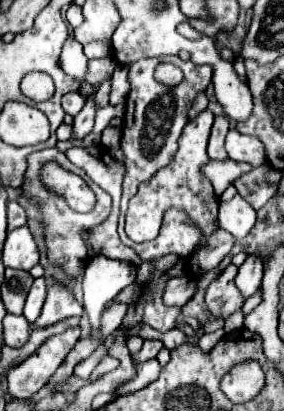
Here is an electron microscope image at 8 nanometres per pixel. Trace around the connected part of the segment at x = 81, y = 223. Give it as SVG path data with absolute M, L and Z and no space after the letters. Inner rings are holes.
M56 147L30 153L28 155L28 161L26 161L28 167L26 167L26 173L24 173L24 183L22 183L20 191L40 211L40 223L44 225L44 241L46 241L46 249L48 249L48 261L54 263L54 265L60 265L64 269L66 279L76 279L84 271L84 267L86 267L86 263L90 259L90 245L88 245L86 233L92 227L100 225L110 215L110 195L106 191L102 191L98 185L94 185L88 179L86 183L90 183L90 189L96 195L96 207L90 213L70 211L70 207L60 197L54 197L54 193L46 193L46 189L42 189L42 185L38 181L38 171L42 167L42 161L58 161L62 167L68 167L70 165L70 161L66 159L66 155L62 151L58 151Z

